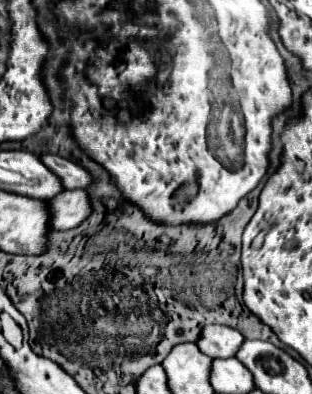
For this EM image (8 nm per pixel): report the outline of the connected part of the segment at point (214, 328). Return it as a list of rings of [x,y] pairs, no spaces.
[[[211,324],[203,328],[203,334],[199,336],[197,344],[199,350],[207,352],[207,356],[211,358],[231,358],[237,354],[243,340],[245,340],[243,334],[239,334],[239,330],[235,328]]]

